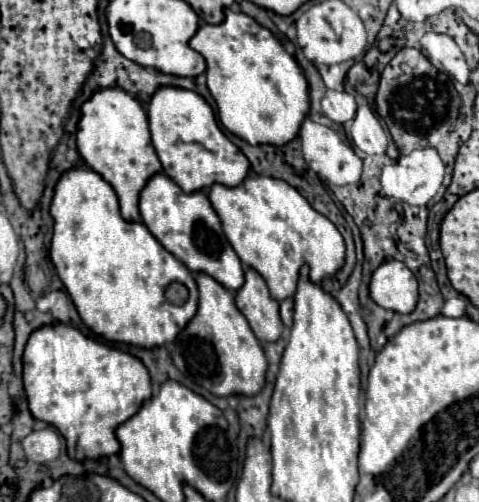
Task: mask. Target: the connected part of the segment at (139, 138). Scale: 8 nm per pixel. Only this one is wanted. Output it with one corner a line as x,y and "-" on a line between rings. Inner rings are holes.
104,88
94,92
94,96
82,106
82,120
76,142
86,166
98,172
116,190
122,218
128,218
128,222
138,222
140,190
144,190
148,178
162,172
160,158
156,156
156,150
150,142
148,116
142,104
120,88

